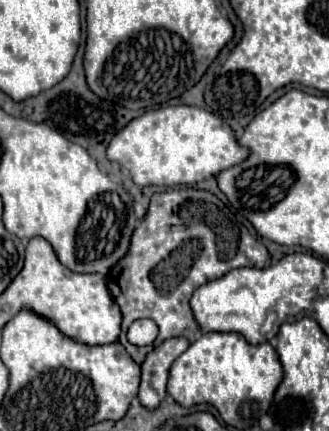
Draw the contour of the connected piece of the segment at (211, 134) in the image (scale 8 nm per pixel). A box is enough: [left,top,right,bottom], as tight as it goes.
[106,106,248,186]

